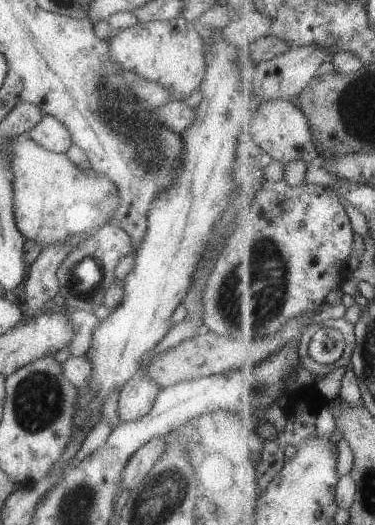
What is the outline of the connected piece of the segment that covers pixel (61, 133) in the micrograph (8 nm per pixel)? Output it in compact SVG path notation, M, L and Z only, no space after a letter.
M42 114L41 119L26 133L39 147L54 154L64 153L72 144L69 130L55 117Z

